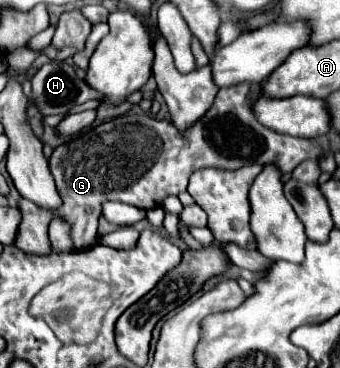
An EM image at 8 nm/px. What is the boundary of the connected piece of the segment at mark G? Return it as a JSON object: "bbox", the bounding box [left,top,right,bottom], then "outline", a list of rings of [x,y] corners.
{"bbox":[16,83,324,255],"outline":[[[248,83],[220,89],[210,111],[202,119],[198,119],[188,129],[188,133],[180,133],[170,121],[160,123],[158,119],[150,115],[122,115],[90,129],[86,135],[80,135],[72,139],[70,143],[56,147],[50,157],[50,171],[54,175],[56,187],[64,203],[60,209],[48,210],[40,209],[26,199],[20,199],[18,207],[22,213],[22,223],[20,223],[20,233],[16,237],[16,245],[26,253],[38,253],[38,255],[48,253],[48,225],[54,217],[61,217],[70,225],[70,239],[74,243],[74,249],[88,249],[96,245],[96,237],[98,237],[96,227],[98,227],[98,217],[102,213],[104,201],[120,201],[120,203],[128,203],[128,205],[148,211],[148,209],[160,207],[166,197],[184,193],[188,187],[190,175],[198,169],[214,167],[214,169],[232,171],[244,165],[262,165],[262,167],[276,165],[282,173],[292,173],[292,169],[296,169],[300,161],[320,159],[324,155],[316,139],[296,139],[296,137],[280,135],[280,133],[274,133],[272,129],[262,127],[250,113],[250,105],[246,101],[248,91],[250,91]]]}

